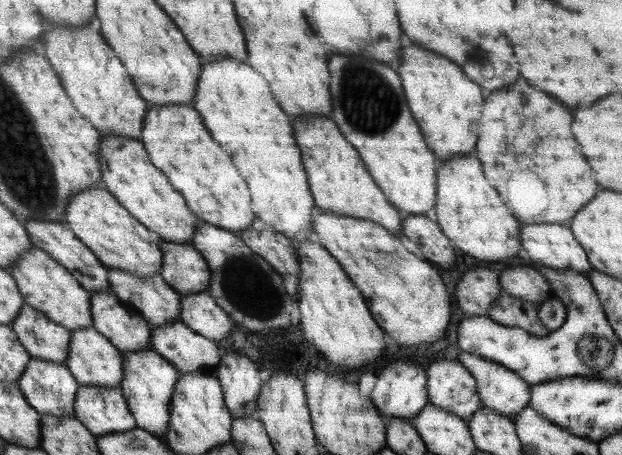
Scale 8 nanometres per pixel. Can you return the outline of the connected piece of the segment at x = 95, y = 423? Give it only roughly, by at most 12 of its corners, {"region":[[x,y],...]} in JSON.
{"region":[[78,386],[73,417],[94,437],[136,427],[119,387]]}

